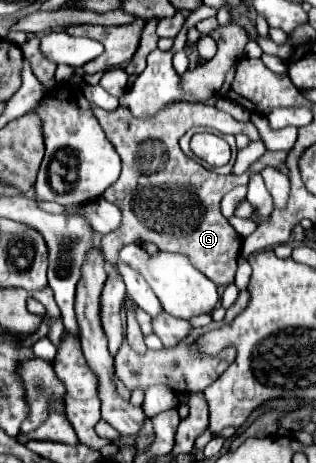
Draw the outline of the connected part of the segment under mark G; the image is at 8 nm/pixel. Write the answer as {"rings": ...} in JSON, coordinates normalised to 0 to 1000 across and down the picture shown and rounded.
{"rings":[[[642,220],[522,225],[509,242],[465,259],[427,255],[415,238],[389,229],[358,242],[320,238],[307,229],[294,229],[294,238],[307,242],[339,298],[364,311],[364,324],[389,350],[377,389],[326,415],[326,428],[370,441],[389,467],[383,488],[320,514],[320,544],[332,562],[358,570],[358,562],[370,562],[377,536],[453,514],[491,523],[503,540],[585,549],[604,570],[687,618],[737,613],[763,518],[737,488],[712,475],[712,467],[699,467],[693,436],[725,410],[782,397],[794,376],[826,371],[839,359],[883,359],[889,350],[902,350],[915,324],[839,328],[813,350],[794,354],[794,363],[769,380],[693,380],[674,367],[655,367],[617,346],[592,341],[566,320],[566,298],[598,276],[633,272],[703,289],[766,287],[791,302],[820,302],[816,281],[791,261],[756,263],[718,242],[699,242],[680,229]]]}

